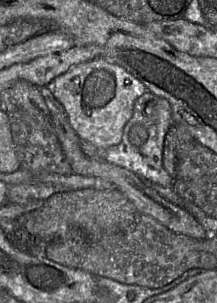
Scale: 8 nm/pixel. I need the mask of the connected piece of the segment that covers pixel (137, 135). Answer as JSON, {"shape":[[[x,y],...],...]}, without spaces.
{"shape":[[[147,90],[136,99],[132,117],[123,129],[120,143],[100,152],[100,155],[109,163],[131,171],[147,183],[172,187],[175,179],[164,169],[162,158],[164,140],[170,126],[170,103]]]}

